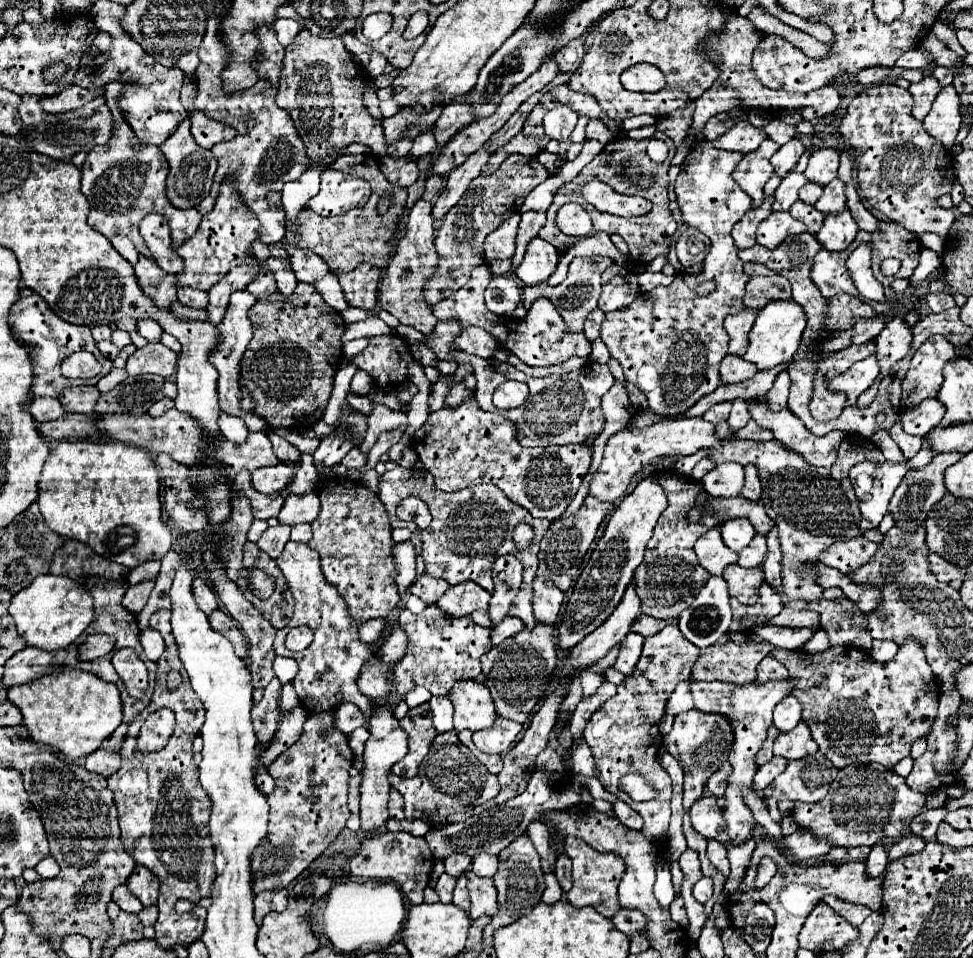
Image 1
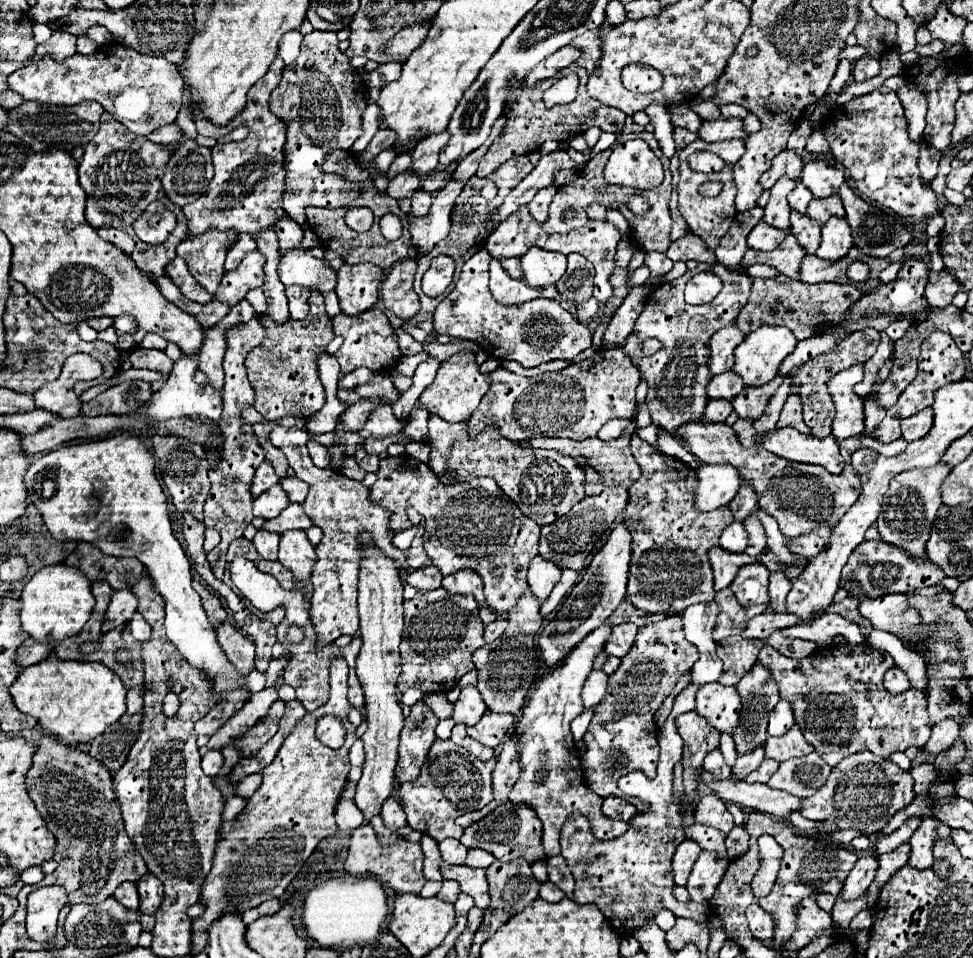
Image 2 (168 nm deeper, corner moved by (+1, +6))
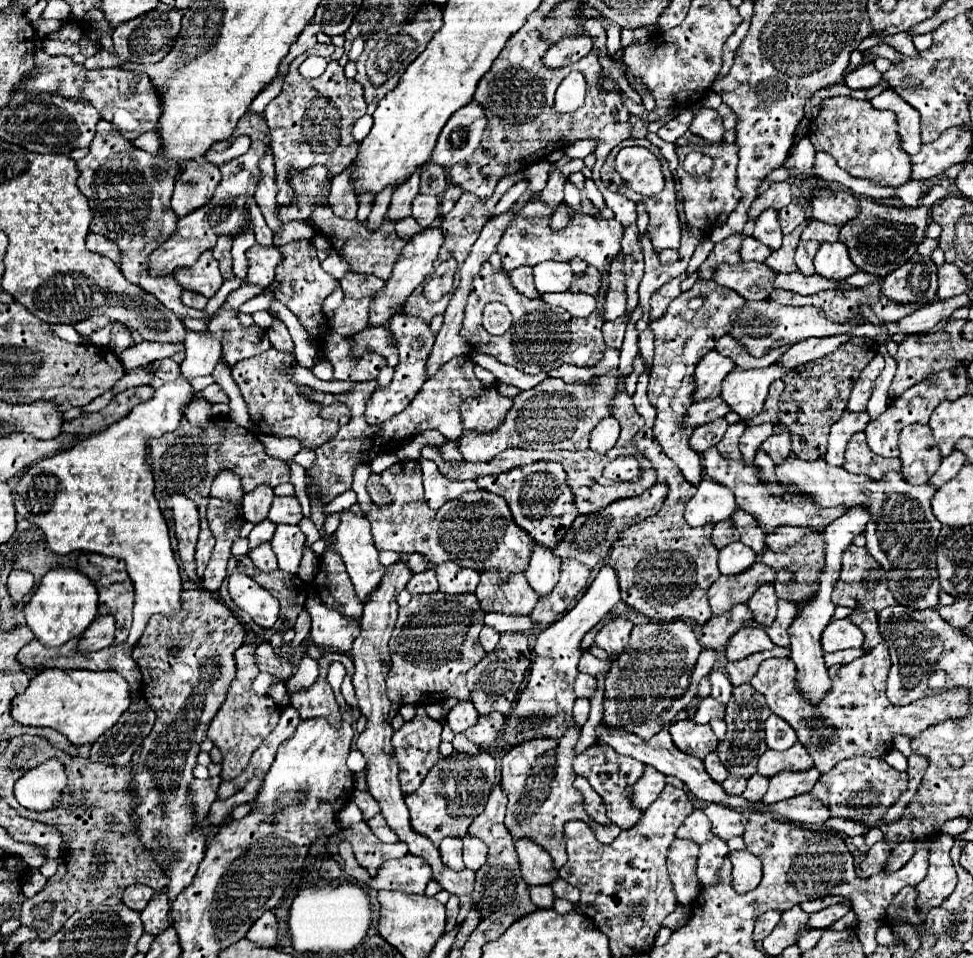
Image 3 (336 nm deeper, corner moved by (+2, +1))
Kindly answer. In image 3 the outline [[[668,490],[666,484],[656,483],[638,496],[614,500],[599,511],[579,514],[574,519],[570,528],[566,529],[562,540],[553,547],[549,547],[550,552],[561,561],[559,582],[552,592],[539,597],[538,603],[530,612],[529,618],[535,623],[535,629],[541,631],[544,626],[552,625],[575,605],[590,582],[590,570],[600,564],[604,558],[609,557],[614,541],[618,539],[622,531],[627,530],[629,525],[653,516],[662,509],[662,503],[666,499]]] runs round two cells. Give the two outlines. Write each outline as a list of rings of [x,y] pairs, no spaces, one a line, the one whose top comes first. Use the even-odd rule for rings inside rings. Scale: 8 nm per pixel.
[[[656,483],[638,496],[614,500],[614,502],[610,502],[610,504],[594,513],[579,514],[570,528],[566,529],[566,534],[564,534],[562,540],[553,545],[553,547],[549,547],[550,552],[559,561],[573,559],[578,563],[584,564],[589,569],[594,568],[604,558],[609,557],[610,549],[612,549],[614,541],[618,539],[622,531],[627,530],[629,525],[636,524],[636,521],[653,516],[662,509],[662,503],[666,499],[668,490],[666,484]]]
[[[561,560],[559,582],[552,592],[539,597],[529,614],[529,618],[535,623],[535,629],[541,631],[544,626],[552,625],[575,605],[590,582],[590,570],[576,560]]]

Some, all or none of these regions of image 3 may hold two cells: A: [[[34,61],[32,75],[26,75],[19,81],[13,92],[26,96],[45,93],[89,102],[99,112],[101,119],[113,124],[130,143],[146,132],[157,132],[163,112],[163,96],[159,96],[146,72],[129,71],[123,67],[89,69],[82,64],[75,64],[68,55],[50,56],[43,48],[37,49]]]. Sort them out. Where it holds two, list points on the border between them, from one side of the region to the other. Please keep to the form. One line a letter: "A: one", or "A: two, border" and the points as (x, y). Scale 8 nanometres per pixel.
A: one

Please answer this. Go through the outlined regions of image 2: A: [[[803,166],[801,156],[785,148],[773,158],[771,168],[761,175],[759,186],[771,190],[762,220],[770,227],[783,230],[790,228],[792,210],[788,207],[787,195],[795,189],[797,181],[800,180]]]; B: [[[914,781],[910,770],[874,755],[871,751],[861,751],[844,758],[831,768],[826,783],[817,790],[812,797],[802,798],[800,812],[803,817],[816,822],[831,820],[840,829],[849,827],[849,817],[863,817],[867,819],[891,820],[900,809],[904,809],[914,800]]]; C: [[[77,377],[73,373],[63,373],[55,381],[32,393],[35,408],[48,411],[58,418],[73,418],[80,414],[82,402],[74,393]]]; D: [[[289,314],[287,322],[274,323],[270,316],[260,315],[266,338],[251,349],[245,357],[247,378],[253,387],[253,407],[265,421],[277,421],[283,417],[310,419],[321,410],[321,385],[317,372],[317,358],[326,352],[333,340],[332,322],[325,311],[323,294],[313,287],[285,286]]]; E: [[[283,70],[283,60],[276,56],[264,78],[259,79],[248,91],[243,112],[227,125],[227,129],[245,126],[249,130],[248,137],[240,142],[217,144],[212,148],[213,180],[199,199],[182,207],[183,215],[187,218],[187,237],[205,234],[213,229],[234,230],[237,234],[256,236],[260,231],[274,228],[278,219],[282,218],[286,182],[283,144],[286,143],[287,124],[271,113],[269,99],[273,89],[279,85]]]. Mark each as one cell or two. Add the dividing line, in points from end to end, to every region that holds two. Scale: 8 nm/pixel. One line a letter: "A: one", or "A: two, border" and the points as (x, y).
A: two, border (796, 181), (783, 175), (774, 183), (771, 189)
B: one
C: one
D: two, border (315, 290), (309, 296), (309, 307), (305, 316), (301, 319), (290, 318)
E: one

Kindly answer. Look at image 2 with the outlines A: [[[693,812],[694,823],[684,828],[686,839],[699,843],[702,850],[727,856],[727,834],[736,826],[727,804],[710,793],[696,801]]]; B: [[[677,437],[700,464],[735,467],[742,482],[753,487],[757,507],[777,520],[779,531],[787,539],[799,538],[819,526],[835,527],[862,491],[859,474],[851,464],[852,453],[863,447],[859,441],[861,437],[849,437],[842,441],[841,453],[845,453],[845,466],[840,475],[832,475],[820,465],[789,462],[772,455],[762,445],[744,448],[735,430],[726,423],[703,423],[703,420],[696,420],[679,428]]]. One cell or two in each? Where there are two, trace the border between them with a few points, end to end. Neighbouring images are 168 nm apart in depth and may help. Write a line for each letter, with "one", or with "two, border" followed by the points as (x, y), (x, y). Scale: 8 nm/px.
A: two, border (694, 822), (709, 824), (726, 834)
B: one

